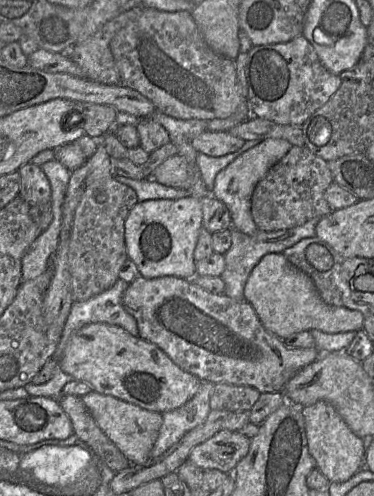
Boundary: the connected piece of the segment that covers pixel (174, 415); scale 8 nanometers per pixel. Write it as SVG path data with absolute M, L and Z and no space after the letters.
M201 381L198 392L184 405L162 413L163 422L151 450L151 459L162 456L187 432L202 424L210 409L210 396L214 383Z

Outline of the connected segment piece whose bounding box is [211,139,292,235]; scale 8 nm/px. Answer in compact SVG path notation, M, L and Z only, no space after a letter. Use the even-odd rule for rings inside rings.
M265 139L238 156L216 175L211 193L228 208L231 227L247 235L254 235L259 231L251 215L253 190L257 183L291 148L292 144L285 139Z

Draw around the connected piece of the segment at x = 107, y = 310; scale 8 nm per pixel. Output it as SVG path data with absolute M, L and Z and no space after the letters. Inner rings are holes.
M118 279L108 290L82 302L73 301L71 311L65 323L62 336L54 357L62 357L71 335L84 325L107 323L120 326L132 336L139 337L136 319L123 307L122 298L129 283Z

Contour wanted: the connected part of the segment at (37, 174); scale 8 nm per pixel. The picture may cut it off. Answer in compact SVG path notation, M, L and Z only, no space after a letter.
M27 163L17 172L21 183L19 197L31 207L51 202L50 182L40 166Z

